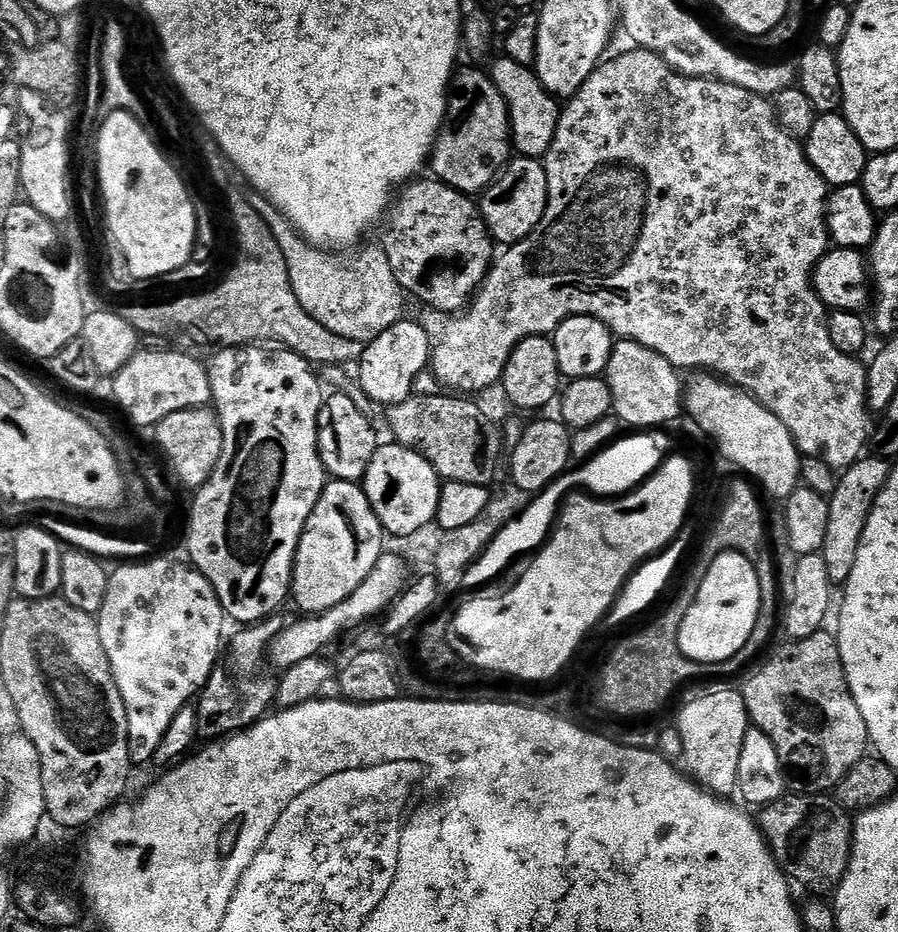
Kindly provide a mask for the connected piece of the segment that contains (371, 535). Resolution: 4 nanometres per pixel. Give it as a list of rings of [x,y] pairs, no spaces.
[[[332,480],[325,483],[324,492],[318,498],[314,510],[304,527],[300,545],[296,551],[296,561],[292,567],[291,599],[301,608],[301,613],[315,614],[326,612],[346,599],[366,581],[367,575],[374,570],[375,563],[386,551],[386,533],[380,520],[374,514],[366,498],[363,487],[350,480]]]

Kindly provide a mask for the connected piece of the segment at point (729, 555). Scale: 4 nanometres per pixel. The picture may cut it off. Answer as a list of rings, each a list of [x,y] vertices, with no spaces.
[[[722,552],[718,558],[714,558],[714,566],[710,566],[710,570],[706,570],[706,578],[702,578],[702,586],[698,586],[698,594],[692,597],[692,605],[690,610],[686,610],[686,618],[682,618],[682,626],[678,634],[678,642],[682,654],[686,654],[686,658],[690,658],[694,662],[698,662],[702,666],[724,666],[735,656],[739,657],[743,653],[746,642],[750,638],[750,634],[754,634],[754,626],[760,617],[760,603],[762,602],[762,590],[760,589],[760,579],[756,573],[757,565],[751,564],[749,557],[742,552]]]

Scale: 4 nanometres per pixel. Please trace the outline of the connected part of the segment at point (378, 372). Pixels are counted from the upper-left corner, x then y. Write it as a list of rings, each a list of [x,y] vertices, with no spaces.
[[[409,318],[400,319],[385,333],[364,345],[364,353],[358,361],[361,390],[374,403],[383,406],[406,402],[406,398],[414,395],[414,380],[429,367],[433,347],[433,337],[423,329],[422,323]]]

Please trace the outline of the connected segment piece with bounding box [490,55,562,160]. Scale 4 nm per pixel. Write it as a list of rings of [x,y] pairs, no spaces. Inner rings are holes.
[[[501,55],[500,60],[491,61],[490,75],[494,86],[506,98],[506,106],[512,123],[512,147],[520,156],[529,156],[531,160],[540,160],[550,150],[554,142],[554,134],[558,130],[558,122],[562,104],[557,97],[551,96],[536,77],[529,65],[519,64]]]

